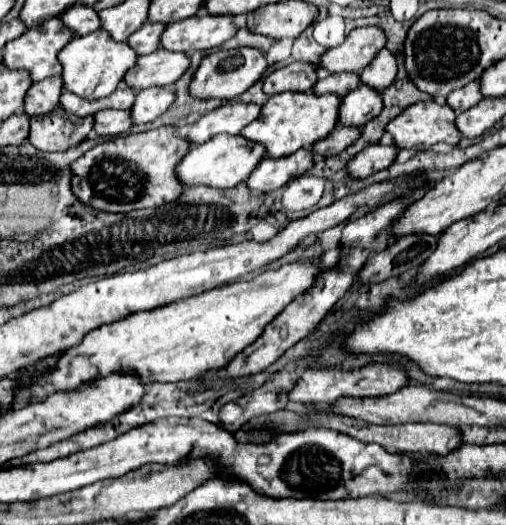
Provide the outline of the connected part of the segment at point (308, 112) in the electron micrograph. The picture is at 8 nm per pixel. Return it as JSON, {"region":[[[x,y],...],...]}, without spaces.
{"region":[[[313,92],[275,94],[261,106],[261,114],[241,130],[241,136],[251,142],[263,144],[265,154],[271,158],[283,158],[297,152],[299,148],[311,148],[317,140],[331,134],[337,126],[335,118],[339,116],[339,100],[339,96],[315,96]]]}

